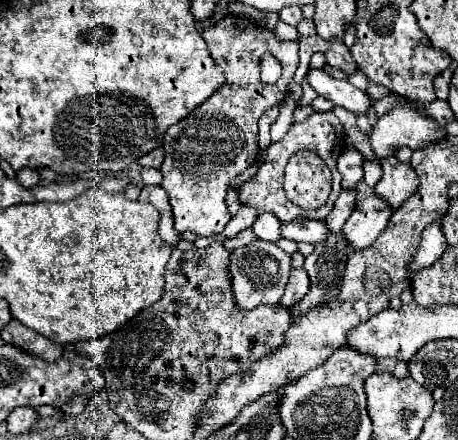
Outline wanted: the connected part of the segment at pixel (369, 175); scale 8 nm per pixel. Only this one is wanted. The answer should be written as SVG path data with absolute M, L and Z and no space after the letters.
M365 160L363 162L363 172L365 172L365 176L363 176L363 180L365 180L365 184L367 186L375 186L375 182L381 178L381 164L379 164L379 160Z

